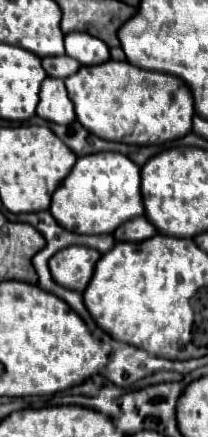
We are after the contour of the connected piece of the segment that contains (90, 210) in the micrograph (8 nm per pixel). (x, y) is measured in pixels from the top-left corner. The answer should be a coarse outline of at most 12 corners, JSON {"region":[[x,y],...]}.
{"region":[[120,152],[78,158],[52,216],[108,234],[144,214],[140,166]]}

